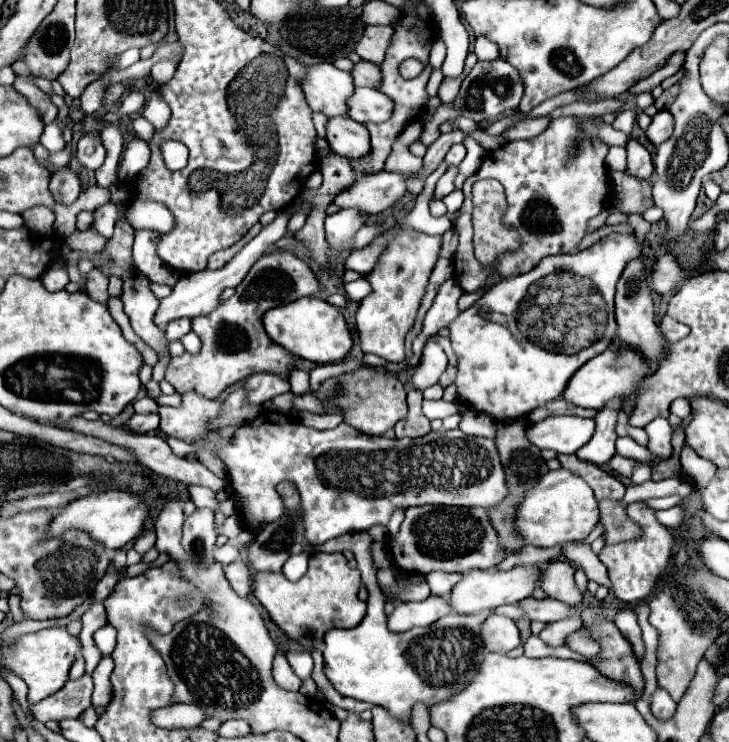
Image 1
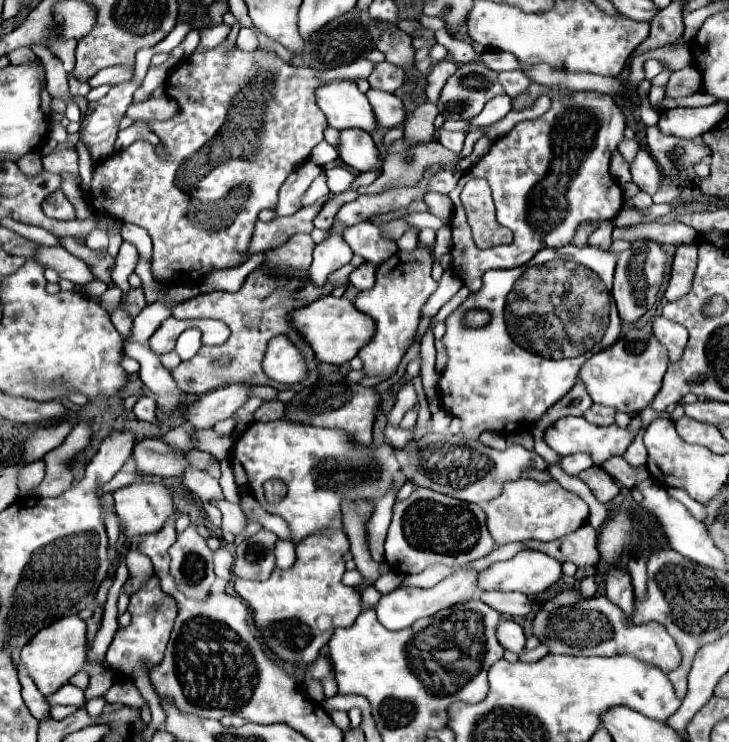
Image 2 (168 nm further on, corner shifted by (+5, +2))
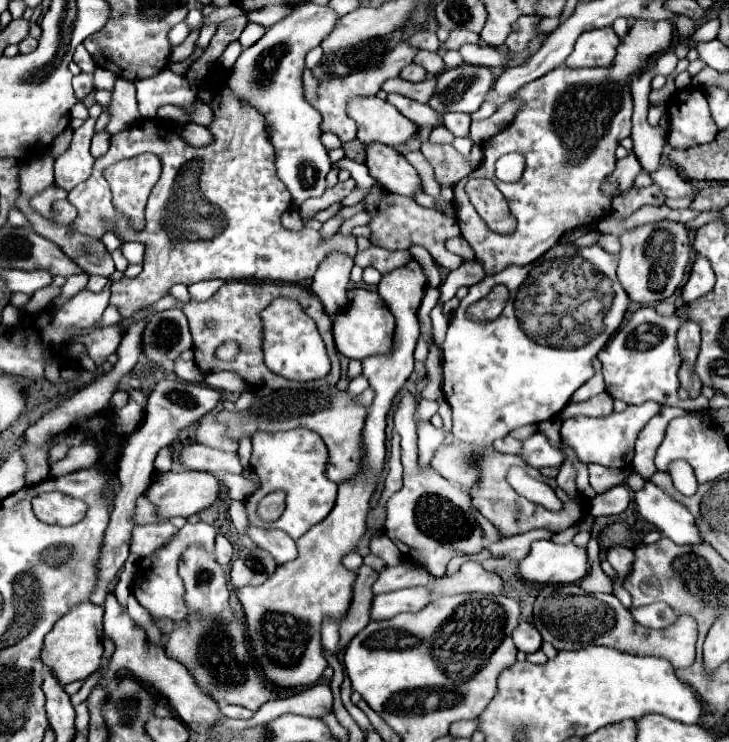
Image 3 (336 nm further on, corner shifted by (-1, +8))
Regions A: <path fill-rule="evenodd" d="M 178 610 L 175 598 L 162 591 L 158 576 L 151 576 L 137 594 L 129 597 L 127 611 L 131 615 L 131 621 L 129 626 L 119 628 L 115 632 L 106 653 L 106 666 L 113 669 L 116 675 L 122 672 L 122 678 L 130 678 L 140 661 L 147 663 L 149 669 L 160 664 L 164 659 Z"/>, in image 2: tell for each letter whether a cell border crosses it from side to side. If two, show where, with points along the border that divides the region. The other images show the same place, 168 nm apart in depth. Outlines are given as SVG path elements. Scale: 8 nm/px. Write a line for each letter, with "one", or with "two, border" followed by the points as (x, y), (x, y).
A: one

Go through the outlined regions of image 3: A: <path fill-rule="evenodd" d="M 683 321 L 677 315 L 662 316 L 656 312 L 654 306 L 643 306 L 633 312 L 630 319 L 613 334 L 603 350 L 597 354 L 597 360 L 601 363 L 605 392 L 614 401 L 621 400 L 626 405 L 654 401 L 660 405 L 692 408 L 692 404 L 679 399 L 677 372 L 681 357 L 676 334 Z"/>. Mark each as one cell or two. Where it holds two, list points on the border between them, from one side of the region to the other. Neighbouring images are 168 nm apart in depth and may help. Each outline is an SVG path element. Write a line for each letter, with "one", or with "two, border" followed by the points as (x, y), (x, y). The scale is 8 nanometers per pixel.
A: one

